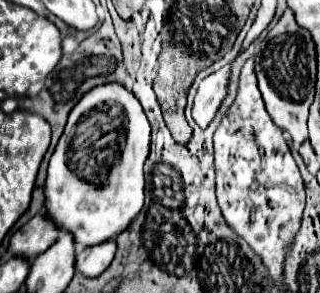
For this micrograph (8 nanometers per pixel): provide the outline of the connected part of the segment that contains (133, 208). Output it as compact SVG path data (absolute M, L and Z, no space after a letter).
M104 84L104 88L94 88L94 92L88 92L70 112L66 130L50 158L44 184L46 218L54 220L60 230L70 232L74 242L84 248L116 240L124 230L130 228L144 206L144 162L148 152L150 124L136 96L120 84Z

